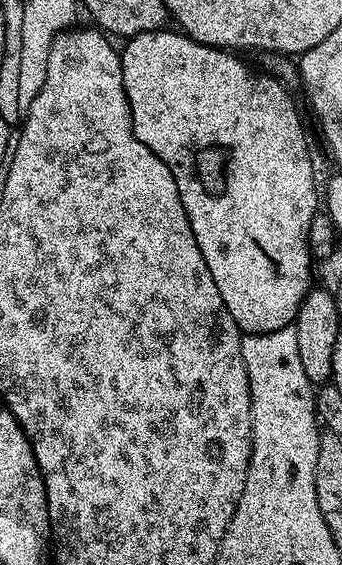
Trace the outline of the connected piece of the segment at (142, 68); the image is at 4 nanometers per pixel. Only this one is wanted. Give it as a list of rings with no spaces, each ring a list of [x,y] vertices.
[[[160,27],[153,31],[138,33],[136,37],[130,38],[122,46],[121,56],[123,58],[123,82],[125,83],[125,95],[129,99],[131,108],[131,126],[169,167],[173,179],[177,183],[177,191],[181,195],[181,203],[185,207],[185,215],[193,227],[193,235],[197,239],[197,247],[201,247],[201,255],[205,259],[205,267],[209,267],[209,275],[213,275],[213,283],[217,283],[217,291],[221,291],[221,299],[225,299],[225,307],[229,307],[229,315],[237,323],[237,327],[244,334],[248,333],[272,333],[278,329],[284,329],[286,325],[292,324],[295,316],[299,314],[301,303],[305,295],[313,288],[311,281],[311,256],[309,239],[310,224],[321,205],[321,197],[315,194],[315,169],[311,166],[311,153],[307,150],[307,137],[303,134],[303,121],[299,118],[299,109],[291,98],[291,93],[286,84],[278,77],[271,76],[262,68],[254,69],[242,61],[242,56],[214,45],[202,45],[194,41],[182,31],[176,31],[171,27]]]

